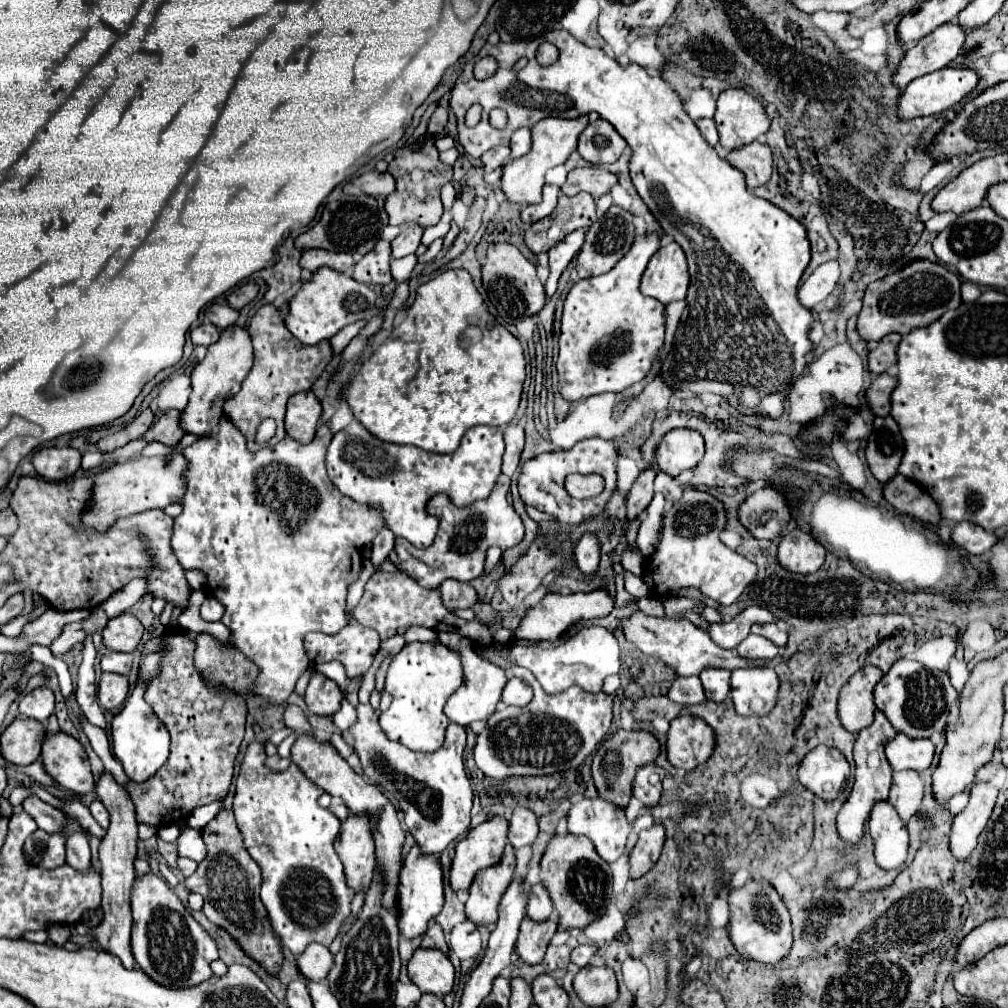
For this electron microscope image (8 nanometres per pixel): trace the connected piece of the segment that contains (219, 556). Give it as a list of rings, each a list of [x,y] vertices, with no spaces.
[[[223,421],[215,435],[197,439],[197,443],[189,445],[183,451],[183,455],[189,461],[189,469],[185,473],[187,493],[185,493],[185,497],[181,501],[183,503],[183,513],[175,519],[175,533],[173,533],[173,539],[171,539],[171,547],[173,547],[173,551],[175,551],[175,555],[177,555],[177,559],[179,559],[183,569],[199,569],[199,571],[207,573],[209,587],[213,589],[211,591],[213,592],[212,596],[225,605],[225,615],[223,615],[221,621],[231,629],[229,643],[233,647],[241,649],[251,661],[255,661],[261,667],[259,679],[255,681],[255,689],[253,689],[255,695],[261,695],[263,699],[269,699],[273,703],[283,703],[293,693],[295,683],[301,677],[301,673],[309,667],[309,659],[307,659],[305,649],[303,649],[303,635],[309,633],[309,631],[337,633],[339,629],[343,629],[349,623],[349,619],[345,617],[347,587],[349,587],[349,583],[353,583],[359,577],[359,571],[363,567],[363,555],[361,555],[363,553],[363,545],[369,543],[385,527],[381,511],[341,495],[339,489],[331,483],[331,479],[327,475],[327,469],[325,469],[325,453],[327,453],[327,445],[329,445],[331,437],[333,437],[331,429],[327,425],[321,425],[317,429],[315,439],[311,443],[307,443],[307,445],[297,443],[291,437],[285,437],[279,445],[263,447],[257,453],[253,453],[253,451],[247,449],[243,433],[233,423]]]

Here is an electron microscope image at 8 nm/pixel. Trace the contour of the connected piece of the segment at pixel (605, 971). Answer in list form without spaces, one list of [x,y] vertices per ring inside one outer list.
[[[587,965],[573,979],[577,997],[589,1007],[605,1007],[617,999],[617,979],[611,967]]]

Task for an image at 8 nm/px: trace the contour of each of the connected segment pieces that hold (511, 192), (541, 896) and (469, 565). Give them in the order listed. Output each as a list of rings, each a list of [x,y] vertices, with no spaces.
[[[587,115],[579,119],[561,119],[561,117],[545,117],[541,119],[531,131],[533,131],[533,147],[527,155],[511,159],[503,165],[501,175],[501,191],[505,197],[519,205],[533,205],[541,199],[541,189],[545,185],[545,173],[551,167],[557,167],[567,161],[567,157],[577,149],[577,137],[587,127],[589,119]]]
[[[537,883],[531,887],[531,893],[529,893],[529,905],[527,905],[527,917],[535,923],[541,923],[541,921],[547,921],[553,913],[553,907],[551,907],[551,899],[547,895],[547,891],[543,891],[543,885]]]
[[[501,475],[491,491],[491,495],[483,501],[475,501],[471,507],[455,507],[447,495],[435,495],[427,503],[427,511],[435,517],[439,517],[439,531],[433,541],[433,545],[425,549],[417,549],[407,539],[397,539],[395,549],[389,555],[393,565],[397,569],[407,571],[415,581],[425,589],[437,589],[445,579],[457,579],[457,581],[473,581],[483,573],[485,553],[491,545],[499,545],[501,549],[511,549],[521,543],[523,539],[523,523],[515,509],[507,503],[509,493],[509,477]]]

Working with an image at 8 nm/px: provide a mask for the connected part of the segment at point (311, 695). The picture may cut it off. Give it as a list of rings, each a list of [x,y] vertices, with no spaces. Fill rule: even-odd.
[[[313,673],[305,691],[307,709],[315,715],[333,715],[343,699],[339,685],[321,673]]]

